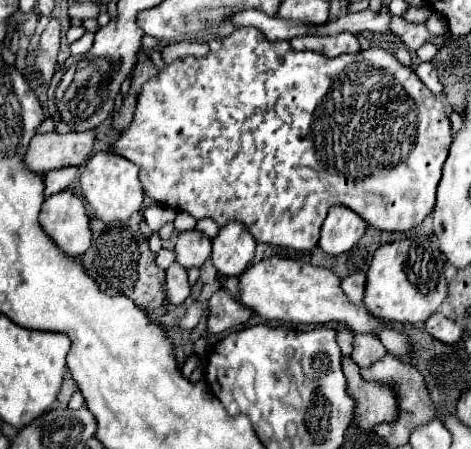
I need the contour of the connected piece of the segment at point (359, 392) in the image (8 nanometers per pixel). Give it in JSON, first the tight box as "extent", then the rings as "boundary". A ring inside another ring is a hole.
{"extent":[341,357,395,433],"boundary":[[[343,357],[341,367],[349,383],[349,393],[355,399],[355,423],[361,431],[369,433],[377,423],[395,419],[393,393],[385,385],[363,381],[357,363],[351,357]]]}

